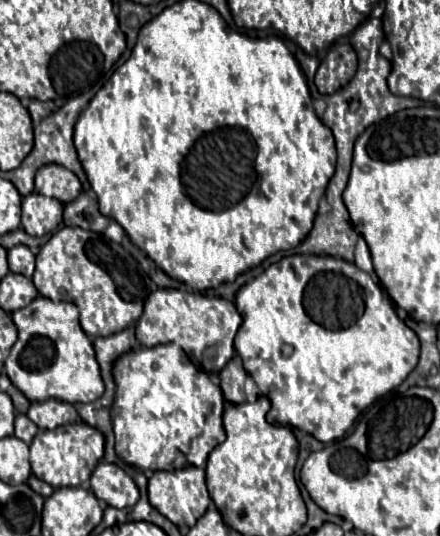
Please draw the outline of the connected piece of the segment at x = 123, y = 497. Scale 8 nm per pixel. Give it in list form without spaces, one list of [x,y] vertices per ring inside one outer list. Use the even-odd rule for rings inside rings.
[[[101,461],[93,471],[91,491],[97,499],[115,509],[133,507],[139,499],[139,489],[135,481],[119,465],[107,461]]]

